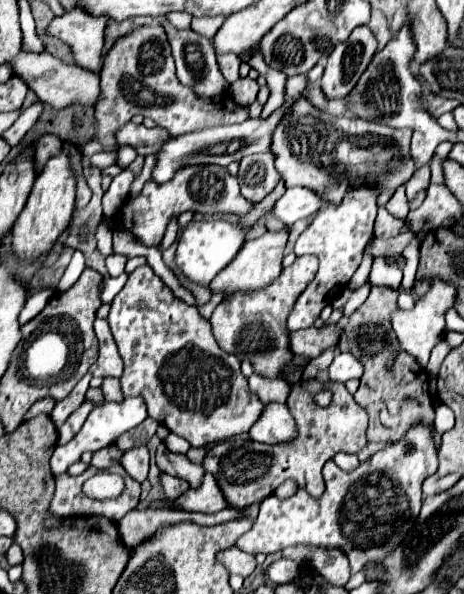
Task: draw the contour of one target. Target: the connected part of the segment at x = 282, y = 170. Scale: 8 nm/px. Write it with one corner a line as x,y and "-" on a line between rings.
300,99
294,107
288,119
284,119
284,123
280,123
280,127
276,127
274,131
274,139
272,139
272,151
276,153
276,169
280,173
280,177
284,179
286,187
306,187
316,191
316,195
320,195
320,199
330,205
340,205
340,201
344,199
344,195
350,189
358,189
358,187
370,187
378,193
390,189
394,191
394,163
406,163
406,169
412,169
412,157
408,153
404,153
402,147
410,147
410,137
412,131
408,129
392,129
392,127
384,127
378,123
368,123
364,119
352,119
346,115
328,115
318,111
312,103

